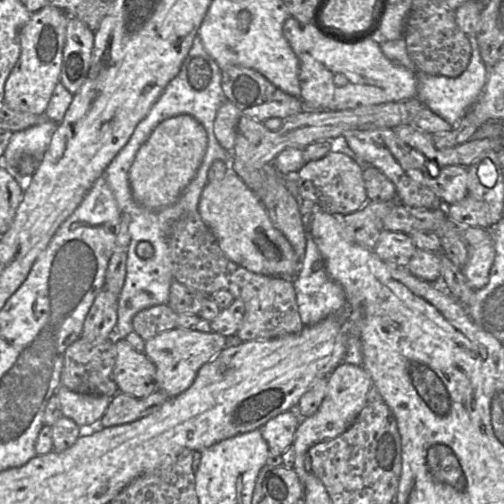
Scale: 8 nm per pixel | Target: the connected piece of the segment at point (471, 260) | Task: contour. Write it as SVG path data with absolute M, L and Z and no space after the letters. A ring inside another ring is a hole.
M492 241L469 248L468 261L461 271L472 289L480 290L487 285L494 259Z

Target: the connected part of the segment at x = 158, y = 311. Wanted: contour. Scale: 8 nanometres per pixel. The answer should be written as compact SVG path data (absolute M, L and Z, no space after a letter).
M158 304L143 309L132 320L133 331L143 340L176 327L177 313L168 304Z

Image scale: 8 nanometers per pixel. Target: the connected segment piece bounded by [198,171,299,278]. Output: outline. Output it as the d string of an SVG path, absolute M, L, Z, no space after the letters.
M231 171L222 179L204 187L198 211L205 225L215 236L224 255L235 264L260 275L294 278L299 272L299 259L285 236L274 227L266 208L243 180Z

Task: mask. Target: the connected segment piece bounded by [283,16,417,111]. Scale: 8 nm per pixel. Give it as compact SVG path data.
M293 16L286 19L283 34L299 59L300 99L305 110L342 111L417 98L417 71L388 59L375 40L354 45L338 43L324 37L311 23L301 23Z

